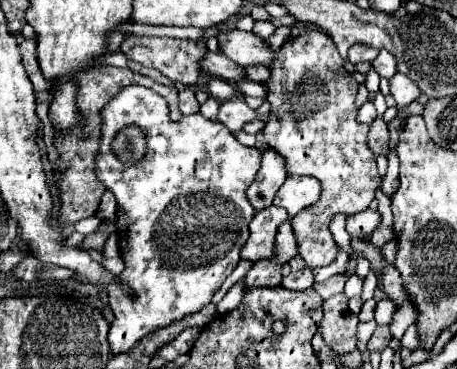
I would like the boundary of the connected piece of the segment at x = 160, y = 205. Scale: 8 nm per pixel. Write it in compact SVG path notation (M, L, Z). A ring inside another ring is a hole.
M140 85L122 89L102 109L104 125L96 173L118 201L116 231L120 239L120 253L126 263L120 279L134 293L134 299L128 299L118 287L110 287L108 297L116 317L108 335L112 353L130 351L146 333L200 311L206 303L210 303L224 279L240 263L240 251L250 235L248 223L254 217L254 207L250 207L250 201L246 199L246 187L250 187L258 173L262 153L256 147L242 145L220 121L210 121L200 113L182 117L180 121L172 121L168 117L170 109L166 99ZM126 127L140 127L146 137L146 153L136 163L122 163L112 151L114 137Z

